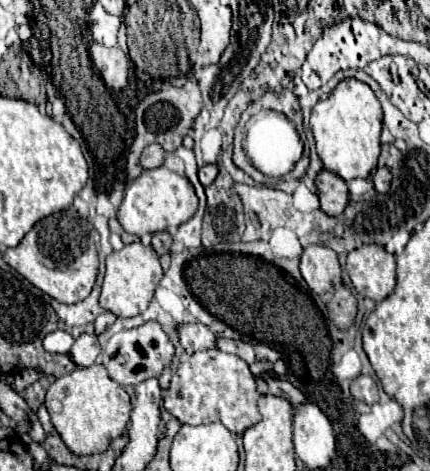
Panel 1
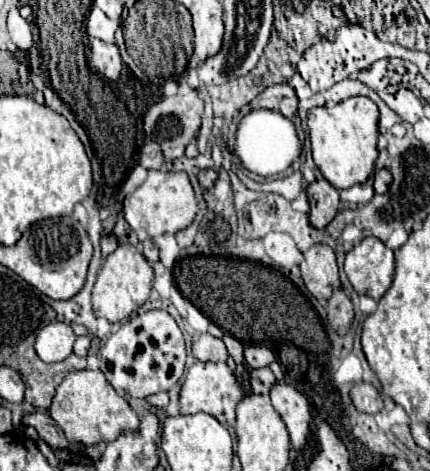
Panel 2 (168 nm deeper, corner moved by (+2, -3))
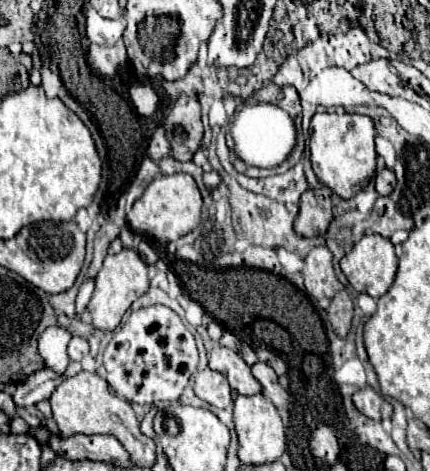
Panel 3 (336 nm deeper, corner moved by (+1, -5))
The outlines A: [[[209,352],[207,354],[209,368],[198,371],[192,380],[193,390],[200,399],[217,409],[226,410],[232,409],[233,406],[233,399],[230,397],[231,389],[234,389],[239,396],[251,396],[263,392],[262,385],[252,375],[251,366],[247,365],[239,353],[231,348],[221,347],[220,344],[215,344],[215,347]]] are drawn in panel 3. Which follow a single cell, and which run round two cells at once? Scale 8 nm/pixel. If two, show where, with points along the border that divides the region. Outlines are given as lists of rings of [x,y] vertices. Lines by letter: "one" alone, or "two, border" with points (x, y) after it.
A: two, border (209, 368), (217, 370), (227, 380), (231, 388)

